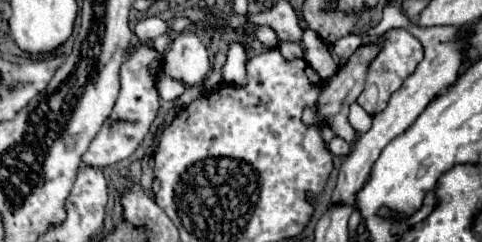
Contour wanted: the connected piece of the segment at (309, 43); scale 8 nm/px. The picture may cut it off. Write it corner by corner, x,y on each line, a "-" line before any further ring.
309,27
303,29
303,43
307,47
305,49
305,61
307,61
307,65
313,67
315,73
323,81
329,81
337,73
339,65
333,61
327,43
313,29
309,29

